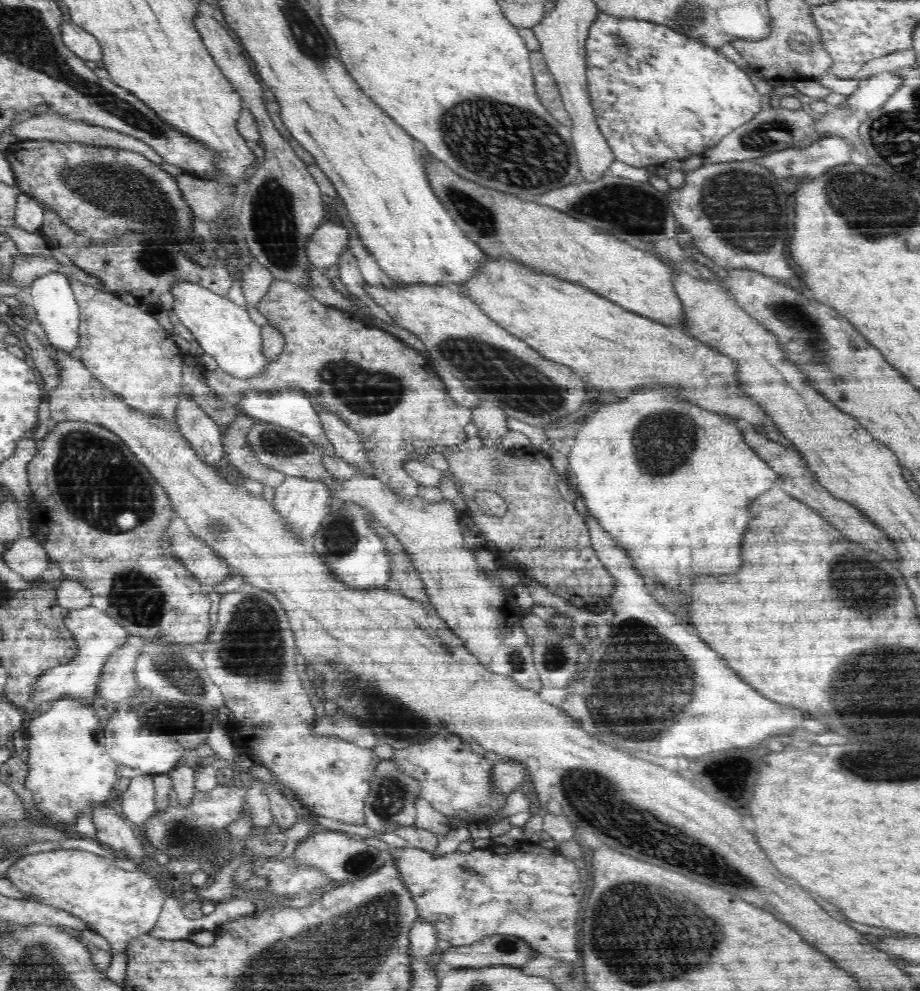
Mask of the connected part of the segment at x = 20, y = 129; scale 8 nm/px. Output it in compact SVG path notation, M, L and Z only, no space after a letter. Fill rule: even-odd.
M52 112L50 116L46 116L46 114L40 114L40 116L36 116L36 114L24 115L23 120L20 120L18 123L13 122L12 126L6 132L21 140L42 140L46 138L54 141L80 141L82 143L93 143L94 145L114 145L116 147L133 149L134 152L140 152L142 156L148 157L158 165L164 163L159 153L154 148L150 148L142 140L138 140L127 134L120 134L120 132L94 127L82 123L81 120L68 120L65 116L59 116L55 112Z

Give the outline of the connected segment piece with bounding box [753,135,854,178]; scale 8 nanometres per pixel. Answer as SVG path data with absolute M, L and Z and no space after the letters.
M823 136L804 149L789 146L754 158L758 166L774 173L778 178L790 176L820 176L838 165L850 163L854 145L846 138Z

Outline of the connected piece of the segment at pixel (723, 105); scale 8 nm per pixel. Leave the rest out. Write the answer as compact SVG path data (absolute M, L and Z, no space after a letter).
M599 13L590 27L589 35L585 42L585 49L587 91L590 95L591 110L595 114L595 122L598 123L599 131L603 135L603 138L610 145L615 160L620 160L620 162L625 162L626 164L630 164L630 166L638 168L650 166L650 164L660 166L666 160L681 161L692 156L692 154L702 156L705 151L714 148L727 135L736 131L740 126L746 124L746 122L750 122L761 110L761 95L756 91L754 85L752 85L750 77L748 77L748 70L744 66L728 60L717 49L680 34L678 31L672 30L663 24Z

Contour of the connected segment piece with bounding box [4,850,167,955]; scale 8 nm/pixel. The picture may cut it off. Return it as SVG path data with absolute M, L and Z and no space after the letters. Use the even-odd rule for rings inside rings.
M48 850L45 852L19 856L18 860L8 868L4 878L8 879L12 885L16 886L16 888L18 888L20 892L26 894L26 896L34 896L38 903L51 906L52 908L57 908L58 910L63 910L68 914L73 914L76 918L85 922L86 928L90 928L100 934L102 938L106 938L112 947L112 955L124 952L126 948L128 948L128 942L132 940L132 937L138 936L139 933L150 933L150 930L152 930L156 922L158 922L158 916L160 916L163 904L167 899L166 894L160 889L157 881L152 878L150 874L146 874L144 871L126 872L126 870L122 870L122 868L118 868L118 866L116 866L114 859L102 857L84 850Z

